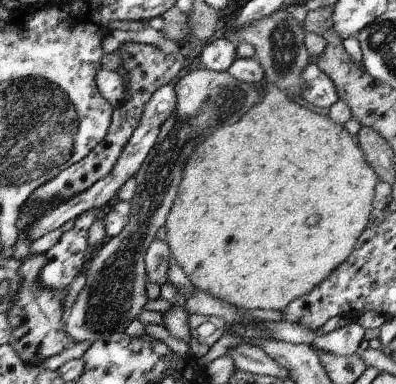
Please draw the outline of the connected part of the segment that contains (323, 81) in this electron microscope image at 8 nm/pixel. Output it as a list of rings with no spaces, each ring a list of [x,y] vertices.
[[[309,63],[302,70],[300,97],[315,107],[329,108],[339,100],[334,82],[318,66]]]

